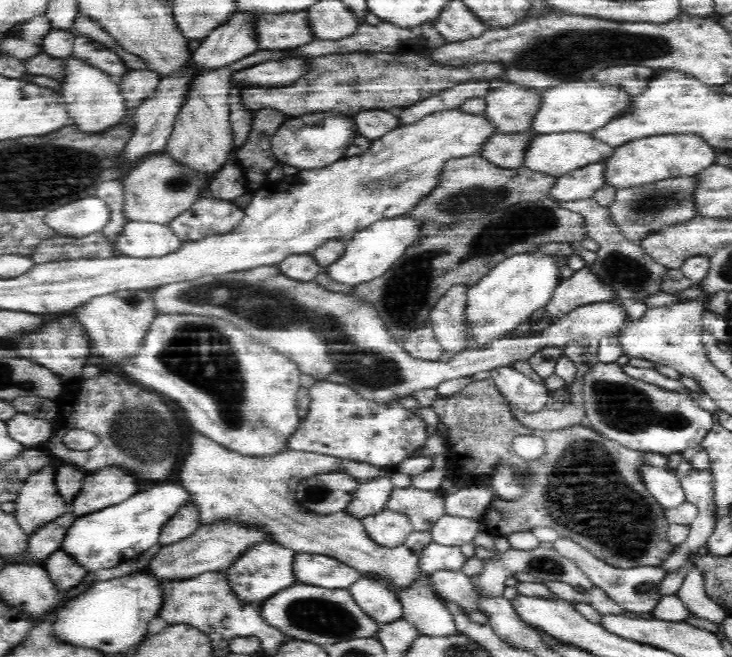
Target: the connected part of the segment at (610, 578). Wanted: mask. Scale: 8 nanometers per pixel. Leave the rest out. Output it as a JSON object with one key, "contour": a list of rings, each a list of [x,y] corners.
{"contour":[[[560,536],[556,542],[553,542],[553,549],[564,558],[571,560],[582,572],[585,572],[594,586],[600,587],[610,599],[625,611],[637,614],[651,613],[663,598],[663,595],[659,592],[658,584],[660,584],[660,580],[664,580],[667,574],[662,565],[637,566],[626,568],[626,570],[621,567],[610,566],[610,563],[596,558],[584,546],[580,546],[572,538],[566,538],[565,536]]]}

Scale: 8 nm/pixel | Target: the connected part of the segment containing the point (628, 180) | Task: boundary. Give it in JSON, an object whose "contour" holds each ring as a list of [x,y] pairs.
{"contour":[[[658,134],[616,147],[612,156],[606,160],[605,180],[615,190],[636,188],[668,178],[696,177],[701,170],[713,166],[716,160],[714,148],[696,134]]]}

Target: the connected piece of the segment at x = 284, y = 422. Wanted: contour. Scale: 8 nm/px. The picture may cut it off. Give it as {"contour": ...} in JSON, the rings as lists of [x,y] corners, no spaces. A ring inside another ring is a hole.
{"contour":[[[157,314],[133,360],[117,368],[130,376],[130,380],[166,394],[164,398],[172,398],[198,432],[240,454],[274,454],[287,450],[288,438],[300,424],[297,395],[301,372],[297,364],[281,352],[268,348],[266,343],[254,342],[241,327],[224,318]]]}

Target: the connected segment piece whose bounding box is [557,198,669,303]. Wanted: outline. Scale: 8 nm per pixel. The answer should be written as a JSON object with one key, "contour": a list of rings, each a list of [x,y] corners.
{"contour":[[[582,198],[582,200],[576,200],[576,202],[574,200],[557,202],[557,205],[577,211],[585,218],[585,226],[588,226],[588,237],[599,244],[598,258],[587,264],[588,270],[593,272],[597,279],[602,281],[602,284],[611,286],[616,298],[644,303],[646,298],[650,298],[652,294],[658,294],[663,290],[664,274],[669,269],[655,262],[639,246],[639,243],[624,238],[618,227],[613,223],[606,207],[600,205],[594,198]]]}

